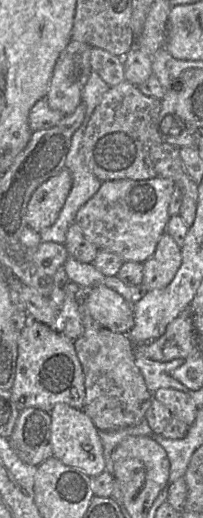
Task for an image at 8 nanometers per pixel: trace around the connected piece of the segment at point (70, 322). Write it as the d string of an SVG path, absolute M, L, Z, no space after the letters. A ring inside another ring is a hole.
M69 281L64 286L63 304L58 310L57 331L61 332L71 340L76 340L83 333L82 317L79 312L79 305L75 300L75 294L79 285Z

